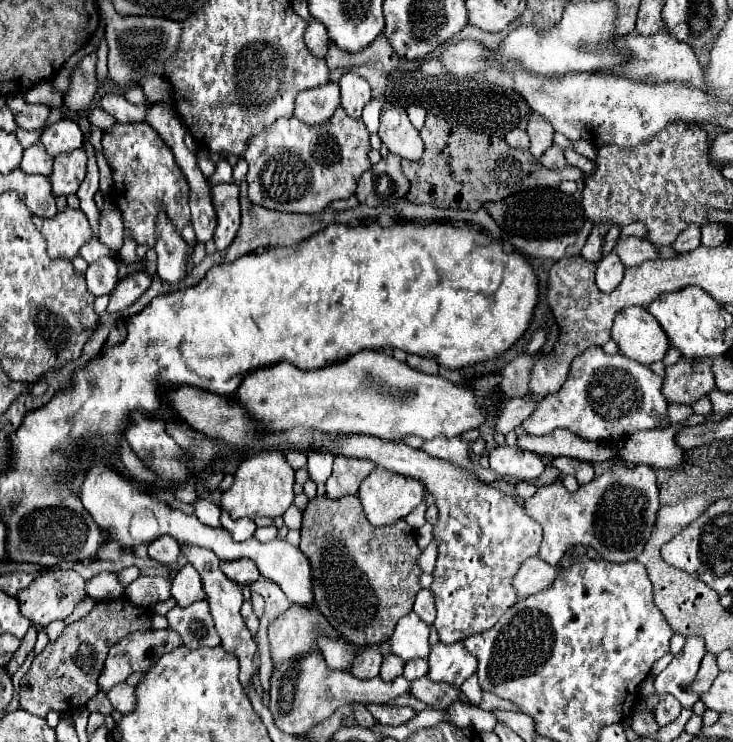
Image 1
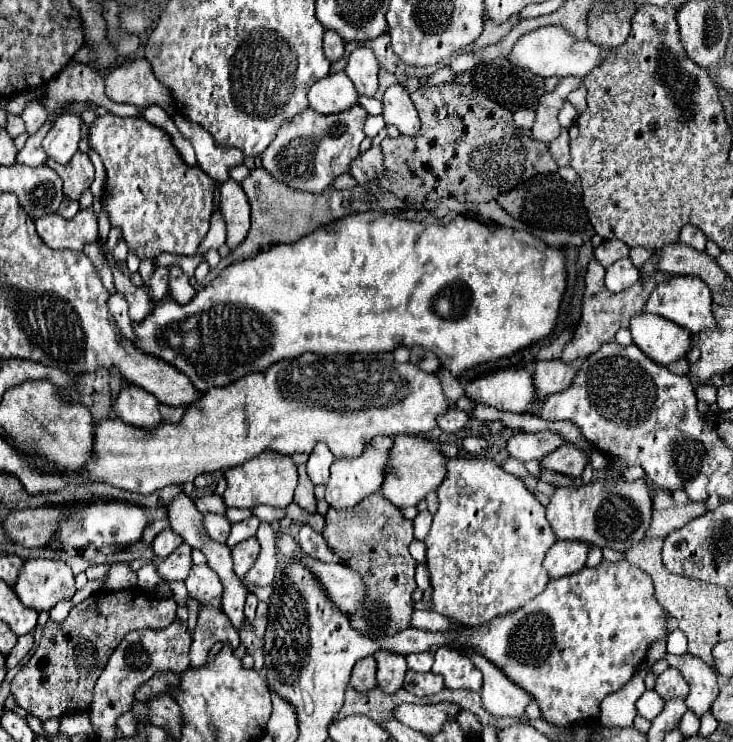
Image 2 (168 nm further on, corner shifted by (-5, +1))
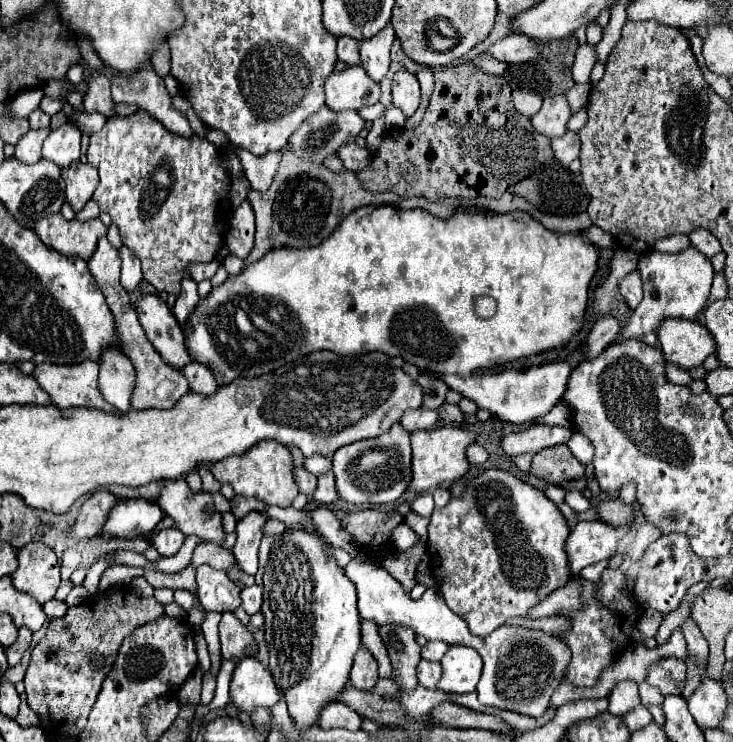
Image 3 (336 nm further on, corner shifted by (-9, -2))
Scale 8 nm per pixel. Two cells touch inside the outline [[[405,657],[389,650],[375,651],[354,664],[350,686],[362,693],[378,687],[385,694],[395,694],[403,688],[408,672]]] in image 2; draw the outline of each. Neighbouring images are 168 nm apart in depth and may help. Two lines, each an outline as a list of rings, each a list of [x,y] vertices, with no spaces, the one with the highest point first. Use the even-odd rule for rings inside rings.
[[[383,649],[375,651],[372,656],[374,656],[377,663],[376,687],[383,690],[385,694],[395,694],[403,688],[408,672],[406,656]]]
[[[367,656],[354,664],[350,686],[357,692],[369,692],[376,688],[377,663],[374,656]]]

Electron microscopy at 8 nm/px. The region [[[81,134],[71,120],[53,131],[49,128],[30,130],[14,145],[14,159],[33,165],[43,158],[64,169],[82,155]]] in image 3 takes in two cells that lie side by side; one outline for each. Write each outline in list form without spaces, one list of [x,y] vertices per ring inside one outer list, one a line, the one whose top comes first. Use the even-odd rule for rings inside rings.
[[[68,121],[51,131],[42,145],[42,158],[52,161],[59,168],[69,167],[79,160],[81,131],[73,121]]]
[[[51,129],[30,130],[22,136],[15,147],[14,159],[26,165],[33,165],[42,159],[42,145]]]

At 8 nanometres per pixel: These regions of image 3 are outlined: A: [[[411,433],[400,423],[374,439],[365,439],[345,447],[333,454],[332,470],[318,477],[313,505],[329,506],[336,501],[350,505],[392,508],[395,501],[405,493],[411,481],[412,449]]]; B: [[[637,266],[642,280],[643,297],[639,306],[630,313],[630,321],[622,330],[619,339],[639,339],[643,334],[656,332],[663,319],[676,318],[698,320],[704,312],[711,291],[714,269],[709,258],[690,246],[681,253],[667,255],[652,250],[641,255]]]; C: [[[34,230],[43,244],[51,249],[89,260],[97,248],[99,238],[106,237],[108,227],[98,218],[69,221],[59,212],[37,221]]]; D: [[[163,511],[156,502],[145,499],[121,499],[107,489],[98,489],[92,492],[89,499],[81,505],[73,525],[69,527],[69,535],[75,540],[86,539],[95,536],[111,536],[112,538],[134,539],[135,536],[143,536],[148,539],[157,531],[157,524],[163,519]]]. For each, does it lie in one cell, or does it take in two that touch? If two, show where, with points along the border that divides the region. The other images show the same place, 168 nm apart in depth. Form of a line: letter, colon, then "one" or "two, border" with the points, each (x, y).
A: two, border (332, 470), (335, 485), (338, 499)
B: one
C: one
D: two, border (118, 500), (108, 511), (106, 519), (102, 524), (100, 535)

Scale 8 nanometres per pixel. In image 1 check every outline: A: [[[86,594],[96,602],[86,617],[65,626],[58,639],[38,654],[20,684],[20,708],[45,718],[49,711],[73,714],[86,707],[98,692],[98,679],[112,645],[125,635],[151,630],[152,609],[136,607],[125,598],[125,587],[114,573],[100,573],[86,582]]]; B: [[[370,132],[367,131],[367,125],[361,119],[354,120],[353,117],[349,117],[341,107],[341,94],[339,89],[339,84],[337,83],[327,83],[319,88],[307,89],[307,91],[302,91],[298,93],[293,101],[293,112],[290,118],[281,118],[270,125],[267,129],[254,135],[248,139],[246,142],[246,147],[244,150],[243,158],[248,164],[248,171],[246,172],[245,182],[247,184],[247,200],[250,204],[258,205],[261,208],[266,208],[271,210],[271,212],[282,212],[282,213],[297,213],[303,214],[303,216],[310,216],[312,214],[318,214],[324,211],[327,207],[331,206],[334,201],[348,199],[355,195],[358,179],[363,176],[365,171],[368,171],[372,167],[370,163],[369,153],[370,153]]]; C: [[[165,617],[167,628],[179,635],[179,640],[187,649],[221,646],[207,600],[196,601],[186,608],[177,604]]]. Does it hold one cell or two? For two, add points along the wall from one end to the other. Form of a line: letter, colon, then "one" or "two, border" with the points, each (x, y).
A: two, border (123, 595), (109, 600), (96, 603)
B: two, border (340, 106), (325, 121), (317, 125), (305, 124), (292, 116)
C: one

